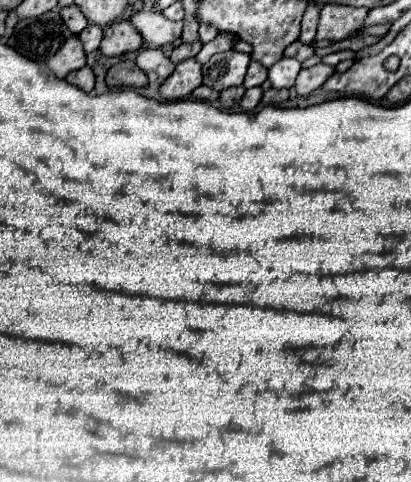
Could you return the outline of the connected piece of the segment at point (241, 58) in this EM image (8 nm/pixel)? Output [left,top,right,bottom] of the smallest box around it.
[203,50,249,92]

